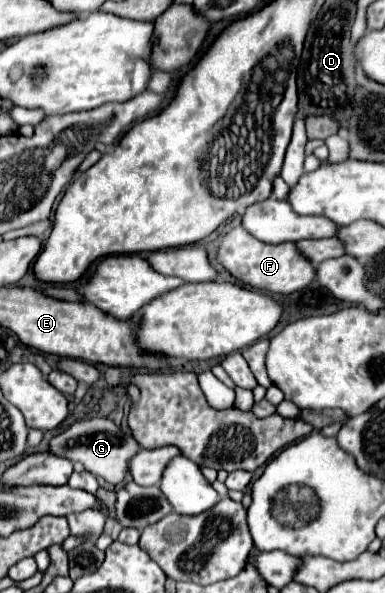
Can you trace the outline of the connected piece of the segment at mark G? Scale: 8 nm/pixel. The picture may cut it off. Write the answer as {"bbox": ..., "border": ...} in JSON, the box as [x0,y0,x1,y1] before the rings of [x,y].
{"bbox":[50,418,142,486],"border":[[[90,418],[90,420],[80,420],[66,428],[64,432],[56,434],[50,440],[50,452],[68,460],[80,462],[88,472],[94,476],[102,476],[106,482],[112,486],[118,486],[124,482],[128,474],[128,462],[134,452],[138,452],[142,446],[134,440],[132,434],[124,434],[112,420],[108,418]]]}

